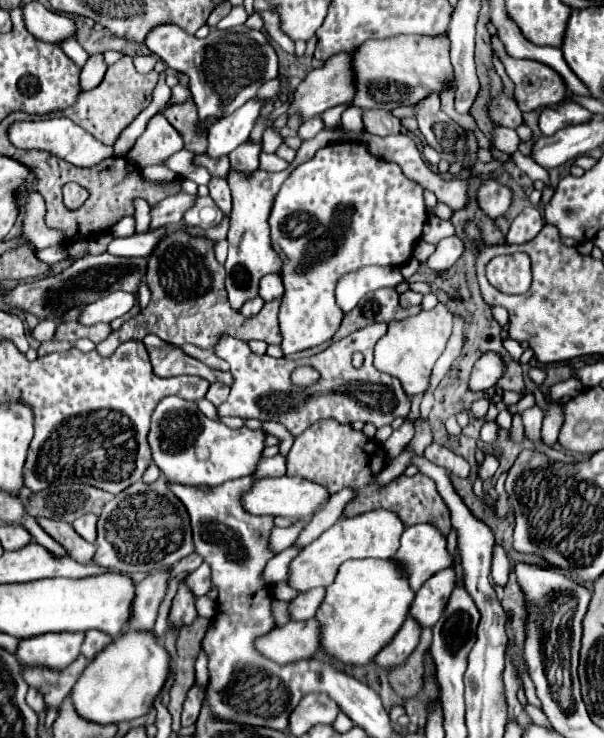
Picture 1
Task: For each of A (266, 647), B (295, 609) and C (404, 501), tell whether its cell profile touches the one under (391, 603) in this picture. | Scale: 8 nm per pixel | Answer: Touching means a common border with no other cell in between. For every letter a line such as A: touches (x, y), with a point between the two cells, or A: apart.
A: touches (319, 631)
B: touches (320, 603)
C: apart

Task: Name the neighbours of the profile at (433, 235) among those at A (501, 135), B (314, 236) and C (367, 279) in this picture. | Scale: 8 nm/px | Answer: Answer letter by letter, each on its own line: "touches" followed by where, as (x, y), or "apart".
A: apart
B: touches (424, 225)
C: apart

